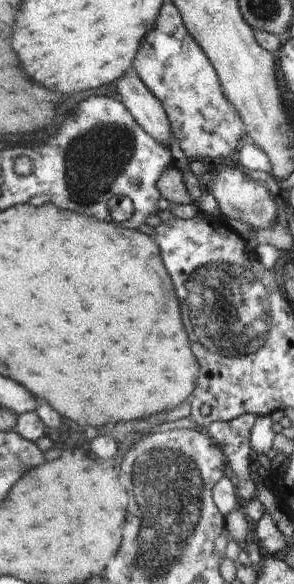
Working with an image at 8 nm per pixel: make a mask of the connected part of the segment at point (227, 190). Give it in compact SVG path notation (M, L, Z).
M224 168L217 176L212 186L211 194L214 195L221 215L227 220L236 220L245 223L254 229L267 230L277 220L275 190L262 182L252 181L243 174L242 168Z

